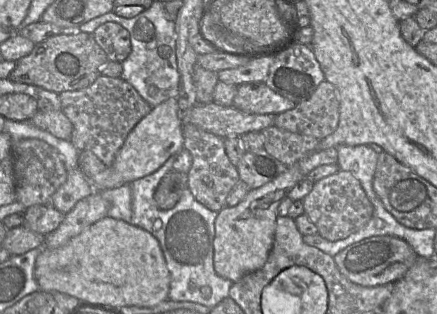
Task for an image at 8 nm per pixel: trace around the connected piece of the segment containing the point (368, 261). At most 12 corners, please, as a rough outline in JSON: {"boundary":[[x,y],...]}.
{"boundary":[[372,236],[333,256],[361,286],[400,280],[418,255],[403,239]]}

